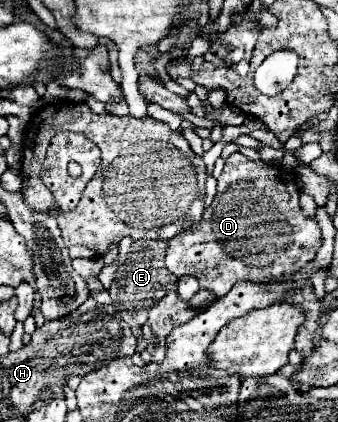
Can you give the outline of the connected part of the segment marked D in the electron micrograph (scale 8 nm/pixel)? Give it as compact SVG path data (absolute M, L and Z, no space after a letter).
M232 153L224 171L218 179L218 193L212 205L204 211L202 221L184 235L176 235L168 243L166 267L176 277L194 275L200 281L202 289L214 291L216 297L226 295L236 281L244 279L280 279L280 275L288 275L288 271L296 271L296 267L304 267L304 263L312 261L320 247L320 227L314 217L306 217L296 199L298 185L294 181L292 171L284 167L274 167L266 163L254 163L242 153Z

